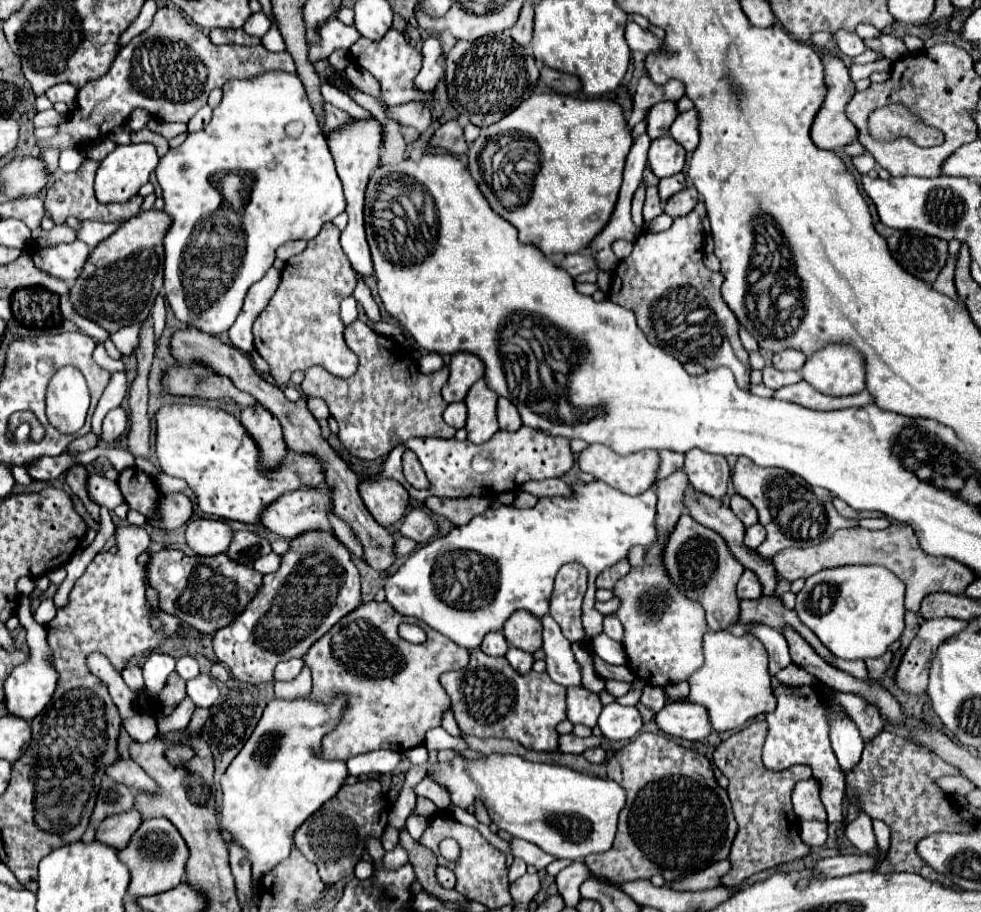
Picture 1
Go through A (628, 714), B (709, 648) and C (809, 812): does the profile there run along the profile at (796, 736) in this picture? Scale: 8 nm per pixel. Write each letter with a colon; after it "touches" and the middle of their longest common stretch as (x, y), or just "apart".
A: apart
B: touches (775, 702)
C: touches (820, 797)

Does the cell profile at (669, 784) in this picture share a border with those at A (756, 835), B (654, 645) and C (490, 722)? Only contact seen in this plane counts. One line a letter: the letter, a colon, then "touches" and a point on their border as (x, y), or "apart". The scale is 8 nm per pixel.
A: touches (735, 819)
B: apart
C: touches (512, 740)

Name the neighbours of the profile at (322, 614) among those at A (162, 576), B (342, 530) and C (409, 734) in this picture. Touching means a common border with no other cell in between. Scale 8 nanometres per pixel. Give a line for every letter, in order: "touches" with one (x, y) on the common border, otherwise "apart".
A: touches (243, 610)
B: touches (341, 542)
C: touches (330, 628)

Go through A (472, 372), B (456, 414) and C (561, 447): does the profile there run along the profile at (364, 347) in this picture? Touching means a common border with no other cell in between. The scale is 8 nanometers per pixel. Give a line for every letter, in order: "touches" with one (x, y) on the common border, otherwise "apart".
A: touches (443, 384)
B: touches (444, 421)
C: touches (418, 437)

